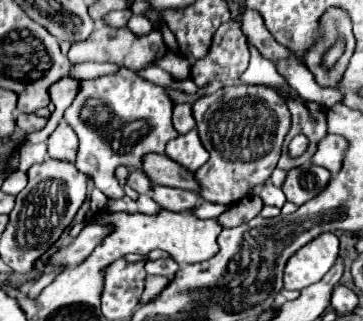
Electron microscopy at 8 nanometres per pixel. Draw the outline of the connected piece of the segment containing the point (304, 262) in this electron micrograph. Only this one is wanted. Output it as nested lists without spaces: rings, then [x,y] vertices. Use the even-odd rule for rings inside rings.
[[[327,232],[323,236],[317,236],[317,240],[311,240],[311,244],[305,244],[305,248],[299,248],[299,252],[295,252],[287,260],[283,276],[285,288],[303,290],[319,282],[333,266],[337,254],[339,254],[339,240],[335,234]]]

